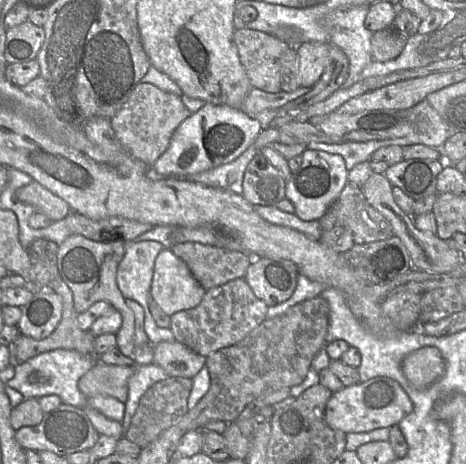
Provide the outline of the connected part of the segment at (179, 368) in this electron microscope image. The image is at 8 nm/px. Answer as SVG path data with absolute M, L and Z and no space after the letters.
M163 341L154 345L153 363L165 370L169 377L193 378L206 365L206 357L195 353L178 341Z

